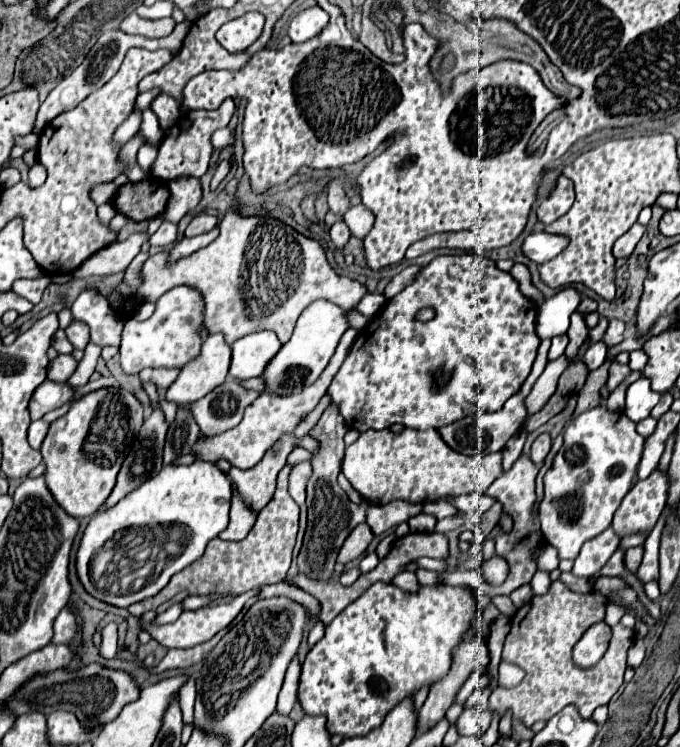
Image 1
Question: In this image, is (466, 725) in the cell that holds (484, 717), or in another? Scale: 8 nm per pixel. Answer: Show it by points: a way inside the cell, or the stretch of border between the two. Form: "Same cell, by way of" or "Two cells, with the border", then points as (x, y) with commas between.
Same cell, by way of (473, 720)

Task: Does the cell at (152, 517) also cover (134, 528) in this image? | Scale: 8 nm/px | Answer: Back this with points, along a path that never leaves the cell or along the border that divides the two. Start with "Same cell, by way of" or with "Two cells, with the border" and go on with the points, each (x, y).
Same cell, by way of (146, 529)

